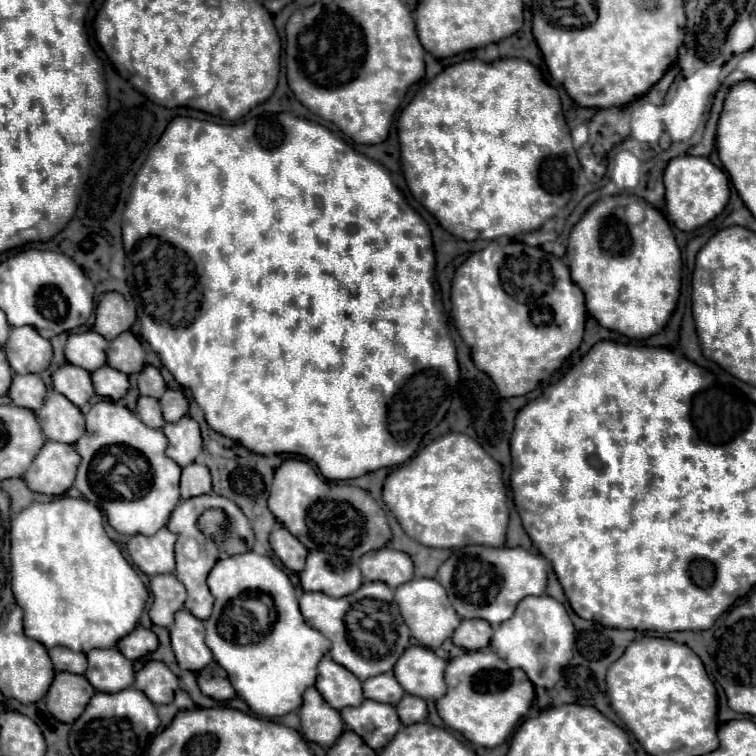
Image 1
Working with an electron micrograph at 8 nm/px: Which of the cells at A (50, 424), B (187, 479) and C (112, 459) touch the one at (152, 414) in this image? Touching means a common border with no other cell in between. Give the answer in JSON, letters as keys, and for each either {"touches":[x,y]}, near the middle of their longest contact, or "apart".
{"A":"apart","B":"apart","C":{"touches":[144,422]}}

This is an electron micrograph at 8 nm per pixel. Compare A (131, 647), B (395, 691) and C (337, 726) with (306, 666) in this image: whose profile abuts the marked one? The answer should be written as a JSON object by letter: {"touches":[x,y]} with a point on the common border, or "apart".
{"A":"apart","B":"apart","C":{"touches":[302,696]}}

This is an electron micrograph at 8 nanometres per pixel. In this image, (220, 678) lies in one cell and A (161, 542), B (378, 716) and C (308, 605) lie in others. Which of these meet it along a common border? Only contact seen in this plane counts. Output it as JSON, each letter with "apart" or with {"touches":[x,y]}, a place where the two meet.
{"A":"apart","B":"apart","C":"apart"}

